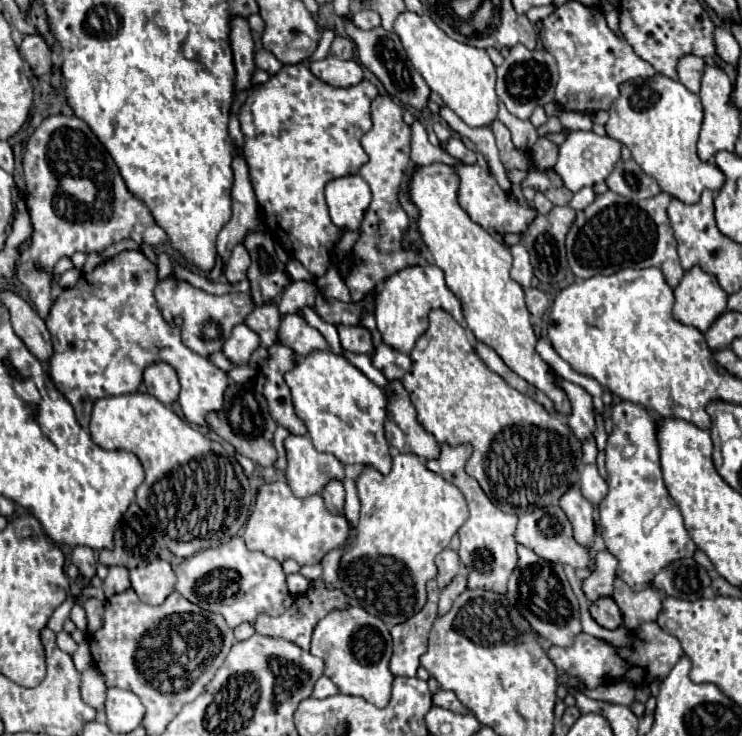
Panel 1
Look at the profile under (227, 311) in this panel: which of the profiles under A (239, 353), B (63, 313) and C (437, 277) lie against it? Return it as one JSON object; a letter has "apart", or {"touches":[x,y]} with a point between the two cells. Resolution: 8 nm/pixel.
{"A":{"touches":[230,333]},"B":{"touches":[159,306]},"C":"apart"}

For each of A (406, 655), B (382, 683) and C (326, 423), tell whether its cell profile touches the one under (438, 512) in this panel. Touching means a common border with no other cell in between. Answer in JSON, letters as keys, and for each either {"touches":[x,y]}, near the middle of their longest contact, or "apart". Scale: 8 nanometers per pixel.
{"A":{"touches":[420,609]},"B":{"touches":[371,613]},"C":{"touches":[379,470]}}

